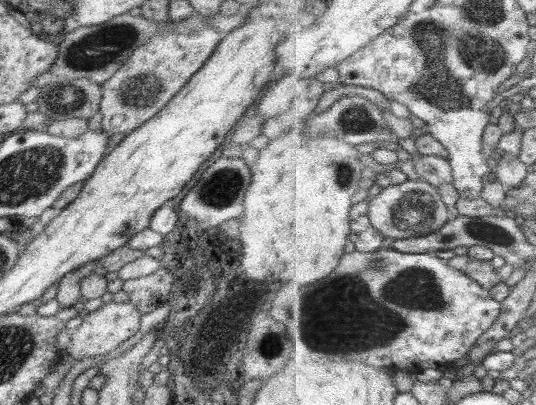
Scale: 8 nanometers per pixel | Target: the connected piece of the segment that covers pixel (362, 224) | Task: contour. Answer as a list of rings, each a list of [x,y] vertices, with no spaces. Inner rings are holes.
[[[374,184],[370,188],[370,196],[364,201],[359,202],[352,208],[352,234],[350,240],[355,244],[355,248],[359,252],[377,252],[385,244],[386,236],[384,232],[380,232],[374,224],[372,224],[371,216],[368,214],[370,203],[375,198],[382,195],[385,188],[380,184]]]

